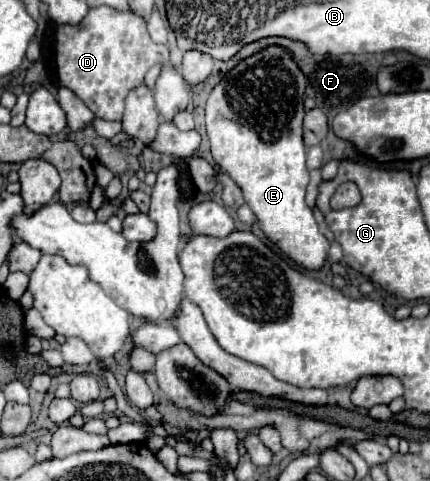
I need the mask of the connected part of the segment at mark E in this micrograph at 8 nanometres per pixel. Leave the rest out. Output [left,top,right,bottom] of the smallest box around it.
[206,46,328,270]

